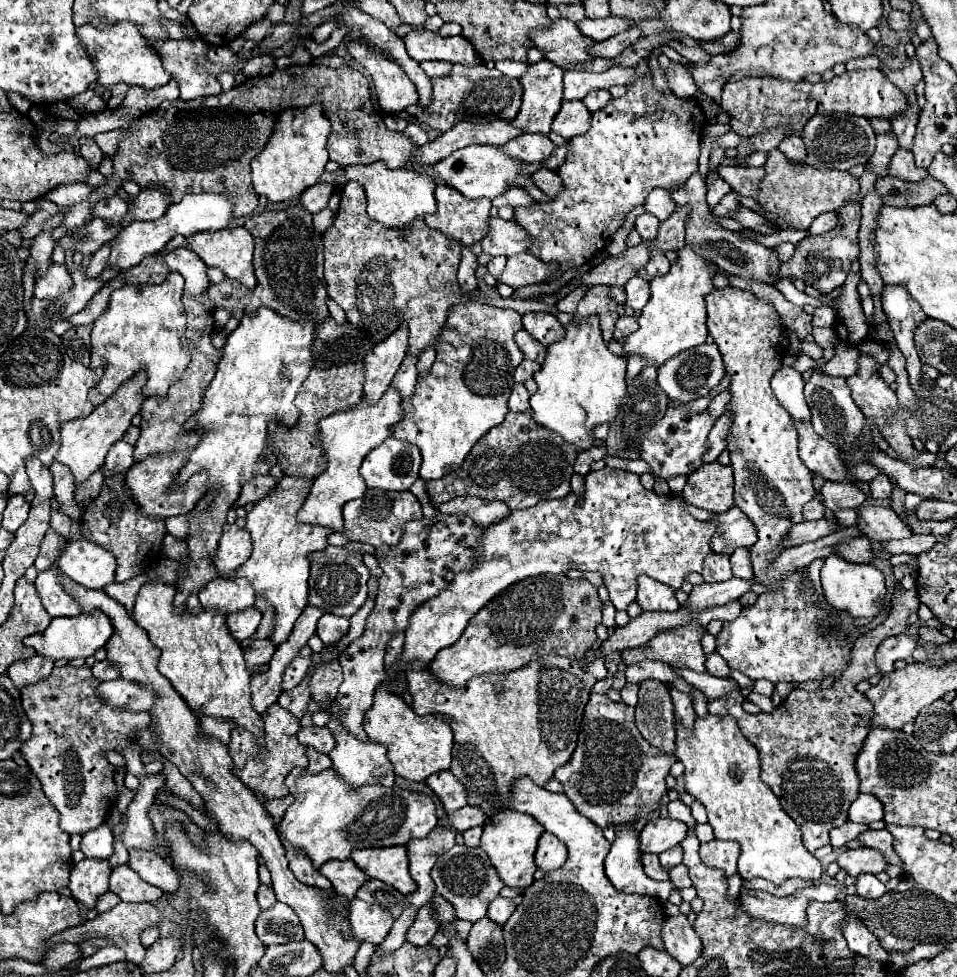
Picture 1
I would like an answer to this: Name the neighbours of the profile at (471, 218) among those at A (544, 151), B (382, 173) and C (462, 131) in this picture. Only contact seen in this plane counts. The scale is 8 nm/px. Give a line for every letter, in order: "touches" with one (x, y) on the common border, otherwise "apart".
A: apart
B: touches (435, 202)
C: apart

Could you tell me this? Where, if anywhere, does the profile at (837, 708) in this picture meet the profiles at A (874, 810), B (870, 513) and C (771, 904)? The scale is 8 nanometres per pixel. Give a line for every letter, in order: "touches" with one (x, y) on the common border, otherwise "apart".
A: touches (850, 806)
B: apart
C: apart

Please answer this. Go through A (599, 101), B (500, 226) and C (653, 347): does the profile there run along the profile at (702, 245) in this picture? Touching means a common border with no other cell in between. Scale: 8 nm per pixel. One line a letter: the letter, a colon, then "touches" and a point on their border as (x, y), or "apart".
A: apart
B: apart
C: touches (701, 255)

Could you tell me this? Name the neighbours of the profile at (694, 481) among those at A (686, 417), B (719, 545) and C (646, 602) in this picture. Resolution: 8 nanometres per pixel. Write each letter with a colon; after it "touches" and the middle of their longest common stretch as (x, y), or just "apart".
A: touches (695, 469)
B: touches (725, 511)
C: apart

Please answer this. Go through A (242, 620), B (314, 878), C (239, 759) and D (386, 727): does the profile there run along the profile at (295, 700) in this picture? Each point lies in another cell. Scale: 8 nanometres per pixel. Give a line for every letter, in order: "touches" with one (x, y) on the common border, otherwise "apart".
A: apart
B: apart
C: touches (288, 711)
D: apart

